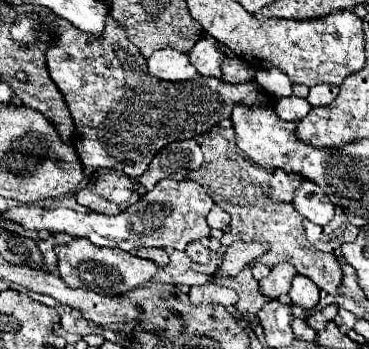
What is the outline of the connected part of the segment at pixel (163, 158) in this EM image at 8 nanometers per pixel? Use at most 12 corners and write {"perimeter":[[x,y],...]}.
{"perimeter":[[194,138],[162,148],[138,178],[150,190],[162,178],[186,180],[202,166]]}

